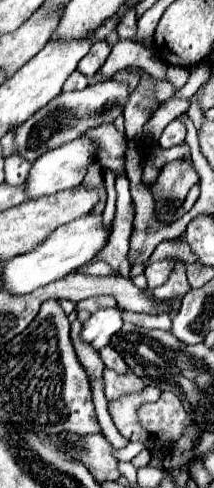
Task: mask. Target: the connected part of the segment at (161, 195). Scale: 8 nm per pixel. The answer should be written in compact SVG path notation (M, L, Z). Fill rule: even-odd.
M172 160L160 170L160 176L154 184L154 196L158 200L174 200L168 210L174 210L182 204L188 190L198 184L198 172L194 170L192 160Z

